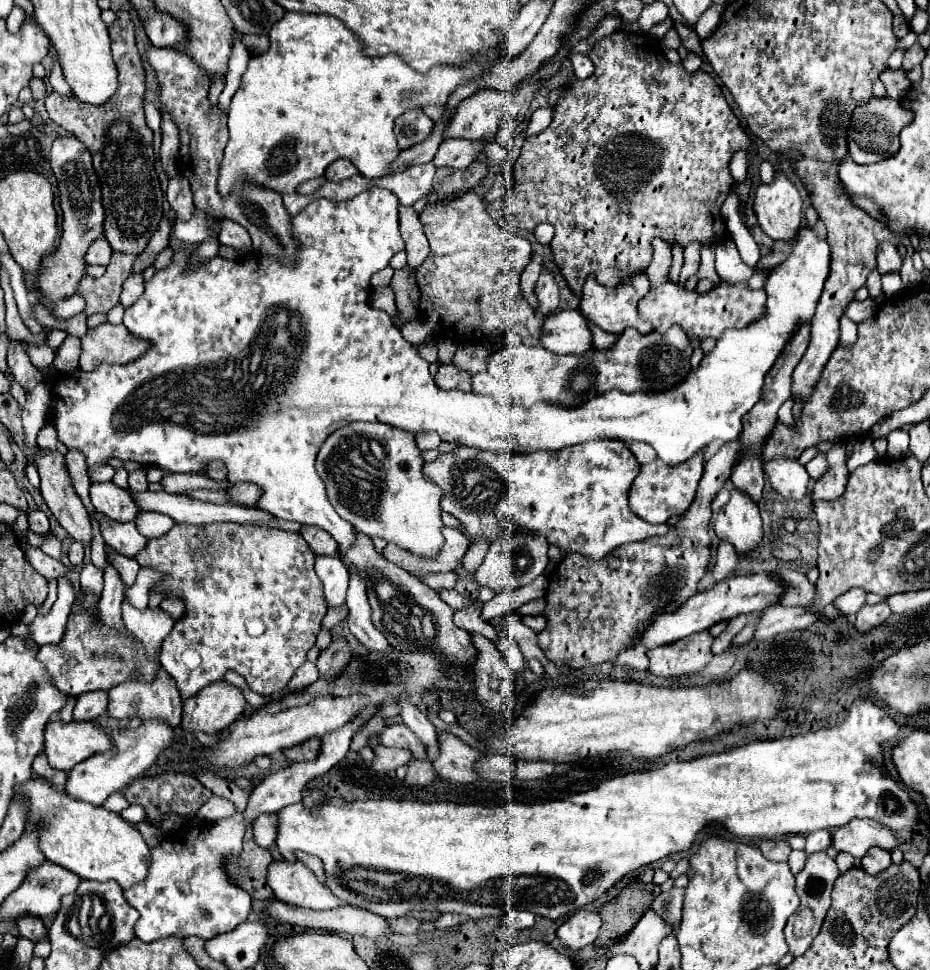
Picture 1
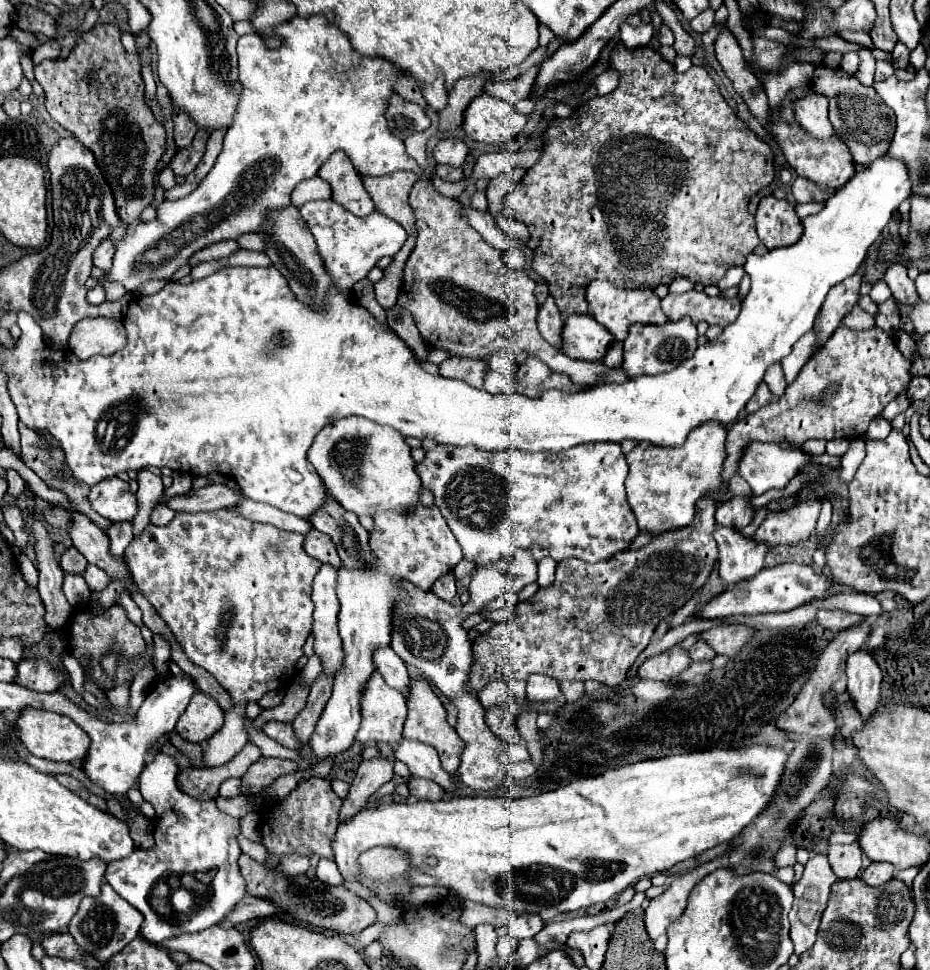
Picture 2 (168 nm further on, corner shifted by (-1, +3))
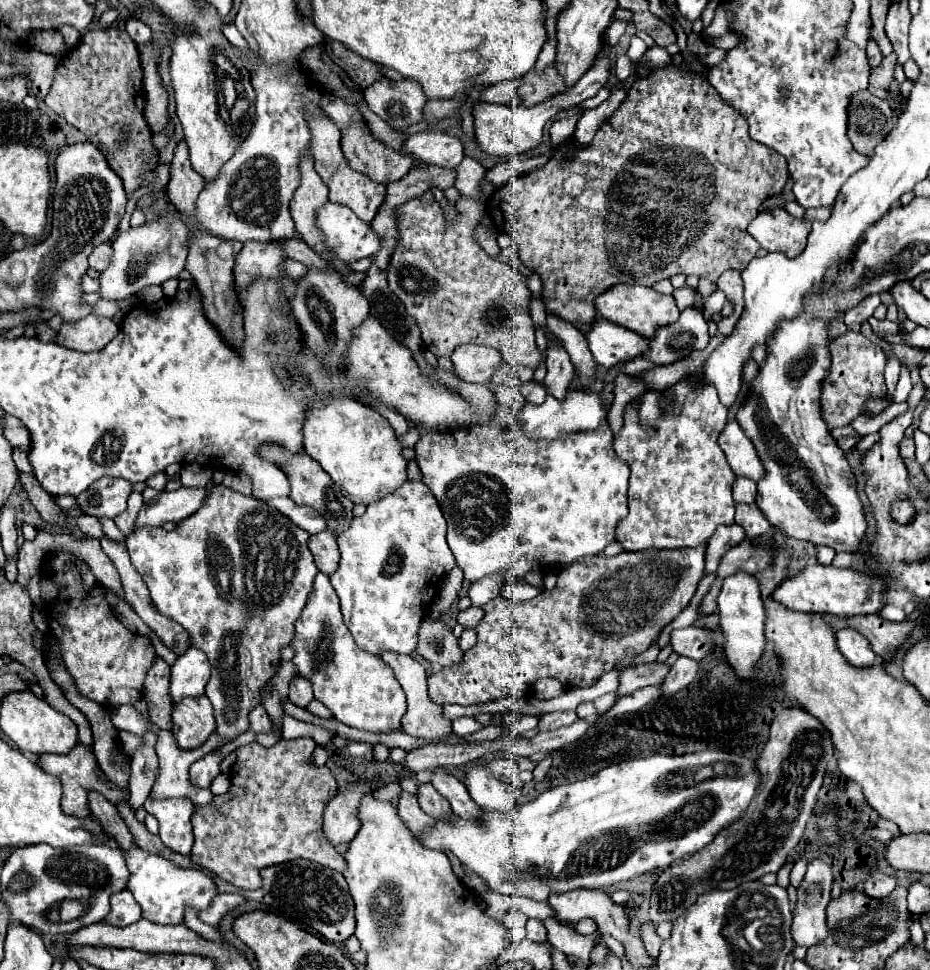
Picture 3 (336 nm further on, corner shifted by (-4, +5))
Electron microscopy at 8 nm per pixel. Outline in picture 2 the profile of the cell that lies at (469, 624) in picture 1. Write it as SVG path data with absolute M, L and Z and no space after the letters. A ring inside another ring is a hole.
M493 677L487 681L487 685L479 691L479 699L483 703L483 707L491 707L491 705L515 705L515 713L519 713L521 705L513 699L511 689L507 685L507 681L503 677Z

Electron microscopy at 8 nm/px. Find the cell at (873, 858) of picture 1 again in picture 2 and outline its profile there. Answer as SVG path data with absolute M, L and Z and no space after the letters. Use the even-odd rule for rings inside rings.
M879 861L879 863L871 863L871 865L863 871L861 879L863 879L867 885L877 887L877 885L887 883L887 881L893 877L893 871L895 871L893 865L885 863L885 861Z

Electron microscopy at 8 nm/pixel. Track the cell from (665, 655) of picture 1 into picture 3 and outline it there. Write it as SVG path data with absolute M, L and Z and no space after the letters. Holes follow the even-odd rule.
M644 663L644 665L628 667L620 671L618 695L630 695L636 689L642 689L648 685L660 685L668 675L668 671L670 667L664 663Z

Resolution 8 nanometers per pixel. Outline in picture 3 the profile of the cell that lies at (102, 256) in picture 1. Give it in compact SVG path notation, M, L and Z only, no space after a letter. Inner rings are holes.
M102 243L98 245L90 257L88 257L88 263L92 269L96 271L104 271L108 265L110 265L110 257L112 257L112 245L110 243Z

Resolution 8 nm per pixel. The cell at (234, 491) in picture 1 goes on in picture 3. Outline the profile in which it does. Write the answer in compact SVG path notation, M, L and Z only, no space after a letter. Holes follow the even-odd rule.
M186 489L162 491L154 501L144 503L138 513L136 527L162 527L166 521L178 523L202 507L202 499L208 489Z

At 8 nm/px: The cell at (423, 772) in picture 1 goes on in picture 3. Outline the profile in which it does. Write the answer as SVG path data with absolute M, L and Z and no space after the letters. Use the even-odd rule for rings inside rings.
M424 783L418 787L418 803L420 803L420 809L436 821L448 819L452 815L450 803L430 783Z

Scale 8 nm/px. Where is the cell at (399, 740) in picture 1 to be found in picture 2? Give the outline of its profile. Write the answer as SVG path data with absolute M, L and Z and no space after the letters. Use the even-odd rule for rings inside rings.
M401 737L399 745L395 749L395 759L407 763L411 775L433 779L445 791L453 791L455 789L451 775L443 771L441 761L439 761L439 755L437 755L437 751L431 745L421 743L417 739Z

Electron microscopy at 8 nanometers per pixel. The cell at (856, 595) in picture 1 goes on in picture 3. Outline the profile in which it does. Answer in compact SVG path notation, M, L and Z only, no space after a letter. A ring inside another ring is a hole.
M886 605L884 611L880 611L880 613L882 613L882 617L888 619L888 621L904 621L904 619L906 619L904 609L900 609L900 607L896 607L896 605Z

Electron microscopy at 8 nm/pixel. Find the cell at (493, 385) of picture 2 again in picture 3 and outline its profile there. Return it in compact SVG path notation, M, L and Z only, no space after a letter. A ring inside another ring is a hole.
M500 385L500 387L496 387L494 395L496 395L496 401L498 401L502 407L510 409L512 413L520 413L520 409L526 405L526 399L522 397L520 389L510 387L510 385Z

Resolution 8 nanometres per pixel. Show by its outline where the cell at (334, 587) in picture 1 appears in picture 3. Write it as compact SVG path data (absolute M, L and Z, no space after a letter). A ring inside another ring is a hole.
M324 573L316 575L306 607L300 619L294 621L294 639L290 647L294 649L292 663L298 675L312 683L314 699L324 703L338 721L372 733L390 733L400 727L406 707L404 691L392 669L378 655L370 655L356 645L342 621L338 595L332 591L330 579Z

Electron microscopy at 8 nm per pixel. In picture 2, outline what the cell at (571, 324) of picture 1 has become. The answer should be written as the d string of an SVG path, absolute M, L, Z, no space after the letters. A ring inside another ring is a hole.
M589 313L569 315L561 331L561 351L571 359L581 361L603 359L613 341L613 335Z

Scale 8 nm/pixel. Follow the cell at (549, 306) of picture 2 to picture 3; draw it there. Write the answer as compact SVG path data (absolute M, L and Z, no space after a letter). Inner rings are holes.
M548 343L548 357L546 357L546 379L544 387L548 395L552 395L558 401L566 399L566 393L570 391L570 383L574 379L574 365L570 363L568 353L558 343Z

